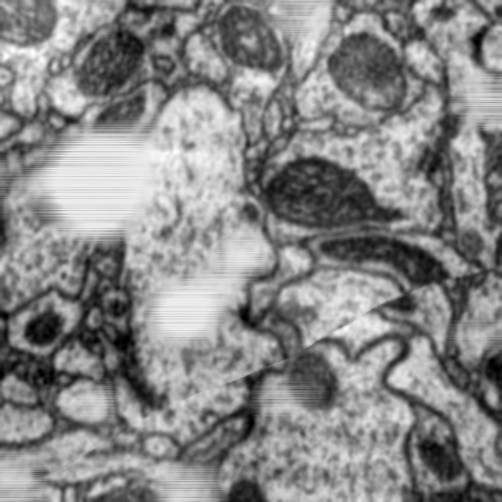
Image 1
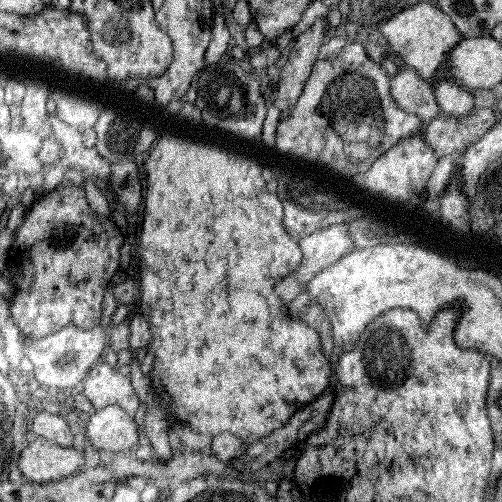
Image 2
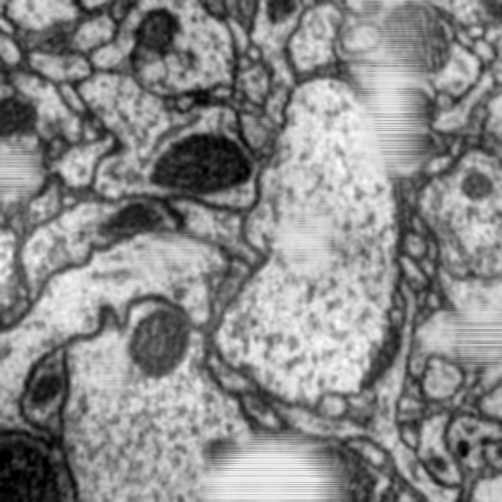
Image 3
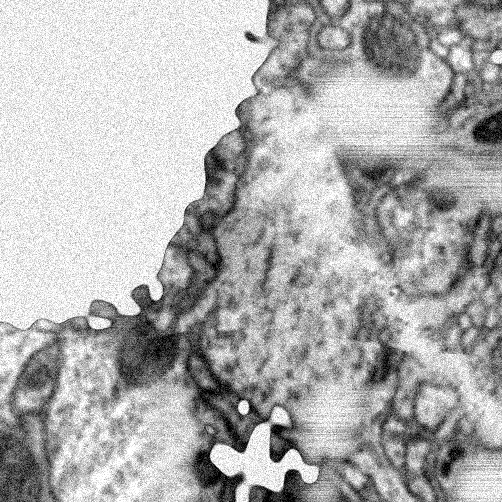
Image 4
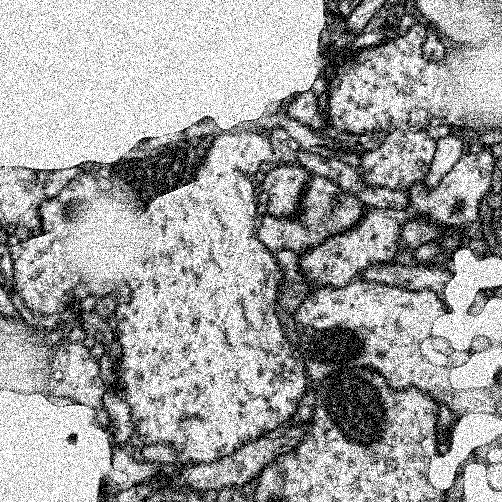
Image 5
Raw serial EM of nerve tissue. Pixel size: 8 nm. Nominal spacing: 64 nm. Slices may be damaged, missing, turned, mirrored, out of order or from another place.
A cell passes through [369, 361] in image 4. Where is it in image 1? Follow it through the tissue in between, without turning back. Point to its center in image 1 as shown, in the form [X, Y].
[191, 236]

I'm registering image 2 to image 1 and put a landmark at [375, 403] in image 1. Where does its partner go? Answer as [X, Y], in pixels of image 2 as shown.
[451, 365]

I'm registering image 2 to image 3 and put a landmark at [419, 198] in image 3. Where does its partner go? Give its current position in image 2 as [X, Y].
[118, 244]

